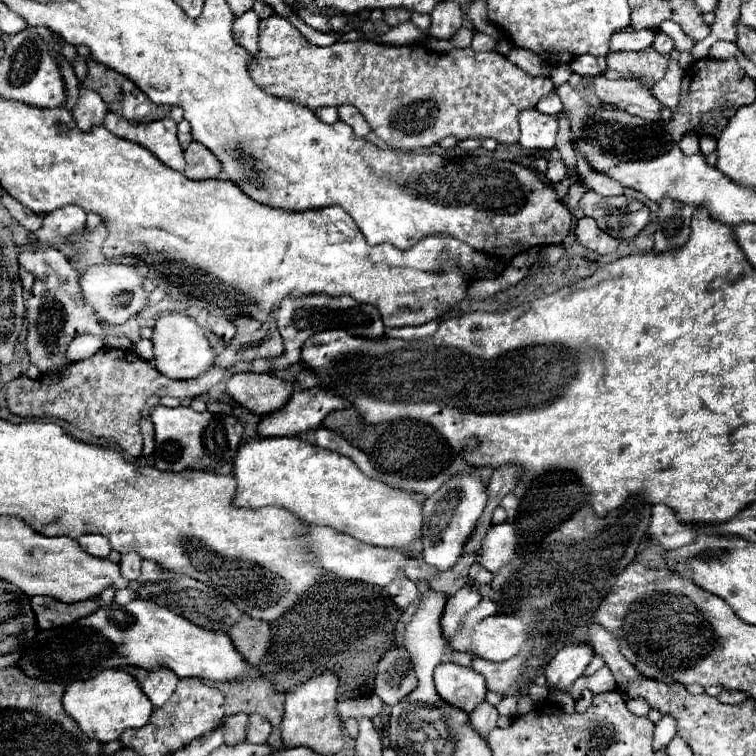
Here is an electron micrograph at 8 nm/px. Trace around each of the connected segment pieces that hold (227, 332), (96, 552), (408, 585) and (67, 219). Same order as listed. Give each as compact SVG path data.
M224 320L224 322L214 322L214 324L208 324L208 326L210 326L210 330L212 330L214 334L218 334L224 342L230 342L232 336L236 334L236 326L234 326L232 322L228 322L228 320Z
M86 534L86 536L80 536L78 538L78 544L84 552L88 552L90 556L96 556L96 558L108 558L110 554L110 542L100 536L100 534Z
M398 574L388 586L386 592L390 594L392 602L400 608L406 610L408 604L412 604L418 598L418 588L410 578L404 578L404 574Z
M62 206L52 214L44 216L44 226L38 232L30 234L30 240L56 244L66 236L82 230L86 224L86 212L78 206Z

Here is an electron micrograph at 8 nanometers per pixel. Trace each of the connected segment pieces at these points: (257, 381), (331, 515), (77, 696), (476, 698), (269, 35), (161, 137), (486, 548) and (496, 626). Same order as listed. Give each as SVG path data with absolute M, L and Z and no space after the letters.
M232 374L228 378L228 394L240 406L248 408L258 416L272 414L280 410L292 396L292 382L286 382L274 374Z
M298 436L246 440L232 460L232 476L238 484L236 506L278 506L306 524L330 526L372 546L404 548L422 530L422 504L410 492L366 478L348 456L324 450Z
M106 670L90 680L72 682L62 698L64 710L78 722L82 732L102 744L118 740L128 728L142 728L150 722L154 712L152 702L140 690L138 682L122 670Z
M452 662L436 666L434 684L442 700L466 712L472 712L476 704L482 702L488 692L482 674L478 674L472 668L452 664Z
M272 14L260 20L258 52L248 66L250 78L266 92L278 98L298 100L312 110L324 106L352 104L360 110L372 132L384 140L392 150L412 152L438 144L446 136L458 140L494 138L498 144L510 146L520 138L518 114L526 108L534 108L536 102L554 90L550 78L530 76L514 66L500 52L474 52L472 48L452 50L448 54L436 54L420 42L404 46L388 46L378 42L334 42L332 46L310 44L292 24L280 14Z
M108 112L104 118L104 126L118 138L134 140L136 144L148 148L156 158L160 158L166 166L174 170L184 170L182 146L176 138L176 122L174 120L154 120L148 124L134 124L122 118L118 112Z
M510 522L492 524L482 538L480 550L476 552L476 564L488 572L498 572L516 556L516 530Z
M496 614L476 624L471 637L473 654L490 662L514 658L526 642L526 630L518 616Z

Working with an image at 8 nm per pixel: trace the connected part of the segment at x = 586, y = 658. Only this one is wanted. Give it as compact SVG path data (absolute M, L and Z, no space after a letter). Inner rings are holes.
M568 644L564 646L546 666L546 680L550 688L568 692L572 682L580 678L594 658L594 650L588 644Z

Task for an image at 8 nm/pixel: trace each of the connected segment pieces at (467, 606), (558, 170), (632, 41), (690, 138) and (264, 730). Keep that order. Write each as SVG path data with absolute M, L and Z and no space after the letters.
M466 584L456 594L452 594L446 602L444 614L442 614L442 630L446 636L452 636L456 628L460 626L466 612L470 612L478 602L482 600L482 594L476 584Z
M550 158L550 160L548 160L546 178L548 178L552 184L556 184L556 182L560 182L564 176L566 176L566 166L564 166L564 162L558 160L558 158Z
M642 28L642 30L624 30L614 34L614 38L610 40L610 50L618 52L618 50L644 50L648 46L652 46L656 32L650 28Z
M686 132L678 144L680 144L680 148L684 150L684 154L688 154L688 156L700 152L700 150L698 150L698 134L696 134L696 132Z
M250 714L248 716L248 728L246 728L246 742L250 744L262 744L268 740L272 732L272 724L262 714Z

